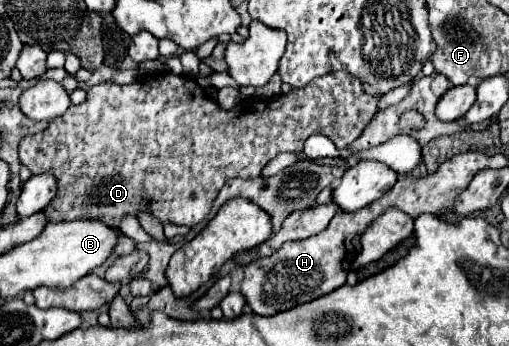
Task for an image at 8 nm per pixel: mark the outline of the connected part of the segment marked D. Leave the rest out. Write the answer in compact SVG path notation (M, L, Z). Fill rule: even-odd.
M161 73L161 75L149 75L143 77L135 83L129 85L119 85L119 83L99 83L93 85L87 91L87 99L81 105L71 105L61 117L53 119L49 123L49 127L37 135L29 135L21 141L19 145L19 159L23 165L27 165L31 169L33 175L39 173L53 173L57 177L57 197L53 199L53 203L43 211L51 221L73 221L73 219L101 219L107 225L119 227L121 217L123 215L133 215L135 217L135 209L145 207L149 209L161 223L171 221L175 225L185 225L185 227L193 227L195 223L203 221L207 217L207 213L213 207L213 201L217 197L217 193L221 191L221 187L225 185L227 179L231 177L259 177L261 169L279 153L301 153L303 151L303 143L311 133L321 133L325 137L329 137L337 149L345 149L349 143L353 143L365 129L365 125L373 119L373 115L377 113L377 101L379 97L369 97L367 93L361 93L361 81L357 81L357 77L353 77L351 73L327 73L323 77L313 79L309 85L301 87L301 89L291 89L287 95L279 95L277 99L269 99L269 101L241 101L237 107L233 107L231 111L225 111L219 107L217 101L211 101L205 97L203 89L193 81L193 79L185 79L183 75L173 75L173 73Z

